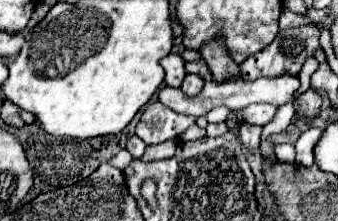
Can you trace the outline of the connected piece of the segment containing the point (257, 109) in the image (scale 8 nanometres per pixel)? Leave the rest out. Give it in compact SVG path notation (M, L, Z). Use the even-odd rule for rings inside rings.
M252 104L252 106L246 106L246 108L238 110L236 118L258 124L258 126L264 126L276 116L276 112L278 112L278 108L272 106L272 104Z

